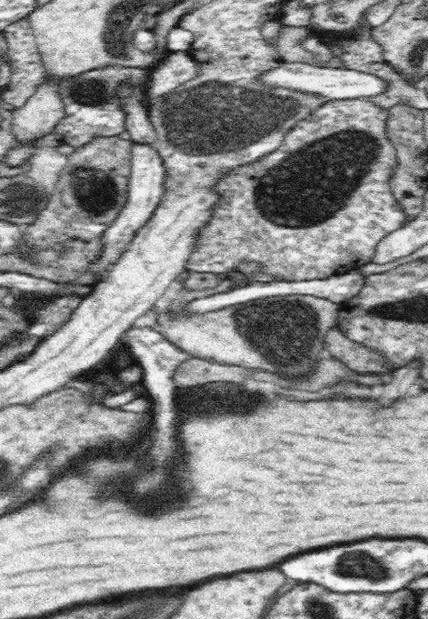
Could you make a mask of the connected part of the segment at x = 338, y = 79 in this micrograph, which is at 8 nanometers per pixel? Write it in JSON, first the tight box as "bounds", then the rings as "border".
{"bounds":[262,64,390,100],"border":[[[284,64],[284,68],[276,68],[268,74],[262,76],[266,84],[270,86],[284,86],[284,88],[294,88],[294,90],[304,90],[304,92],[312,92],[318,96],[324,96],[328,100],[360,100],[360,98],[376,98],[388,92],[390,82],[386,82],[380,76],[368,74],[368,72],[358,72],[358,70],[346,70],[346,68],[318,68],[318,66],[310,66],[310,64]]]}

